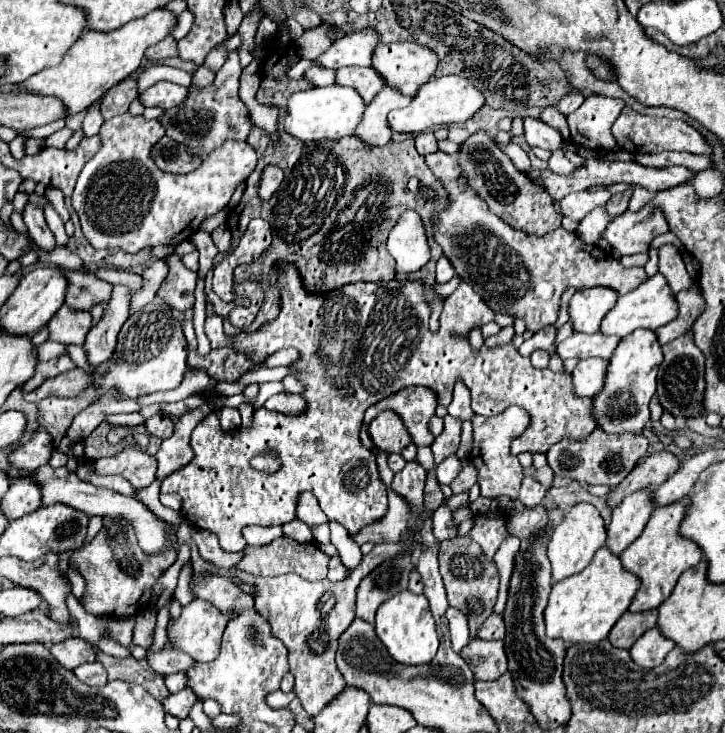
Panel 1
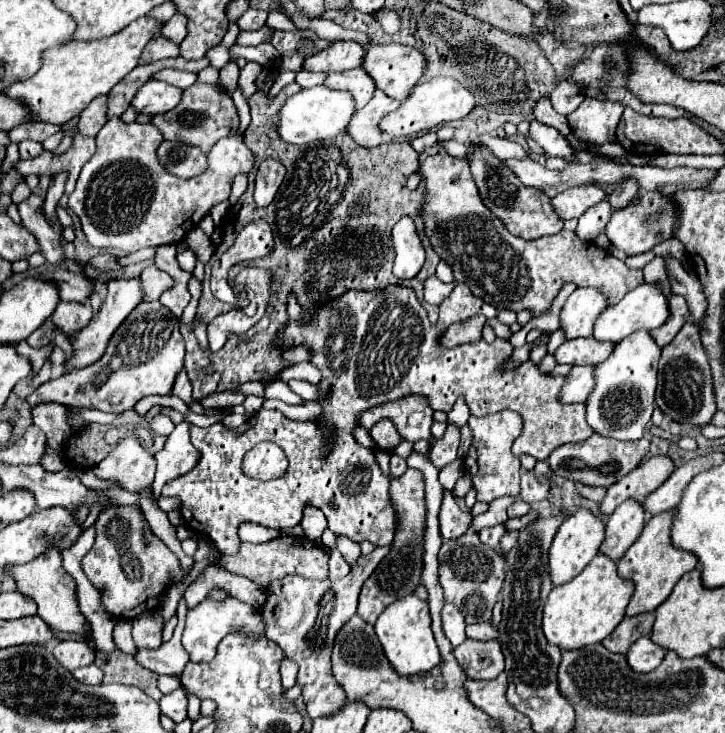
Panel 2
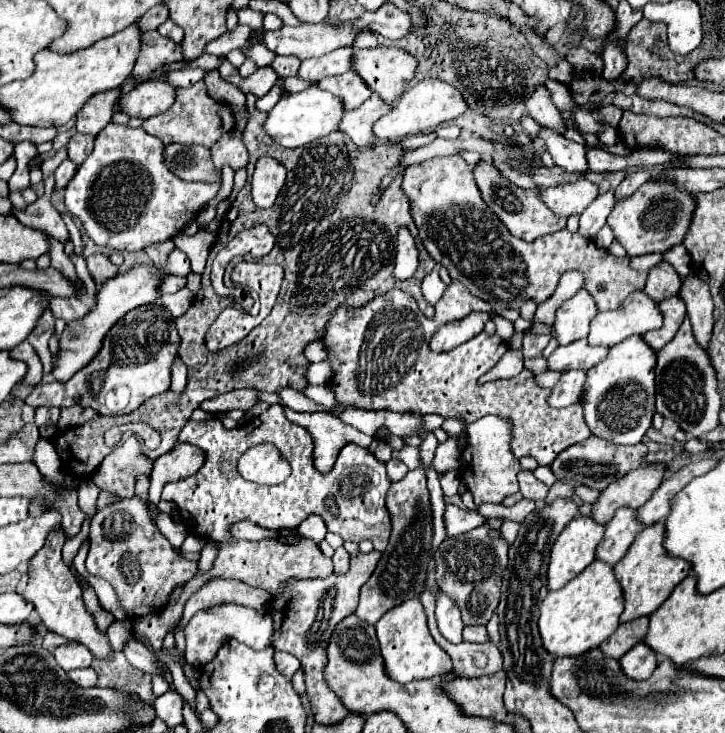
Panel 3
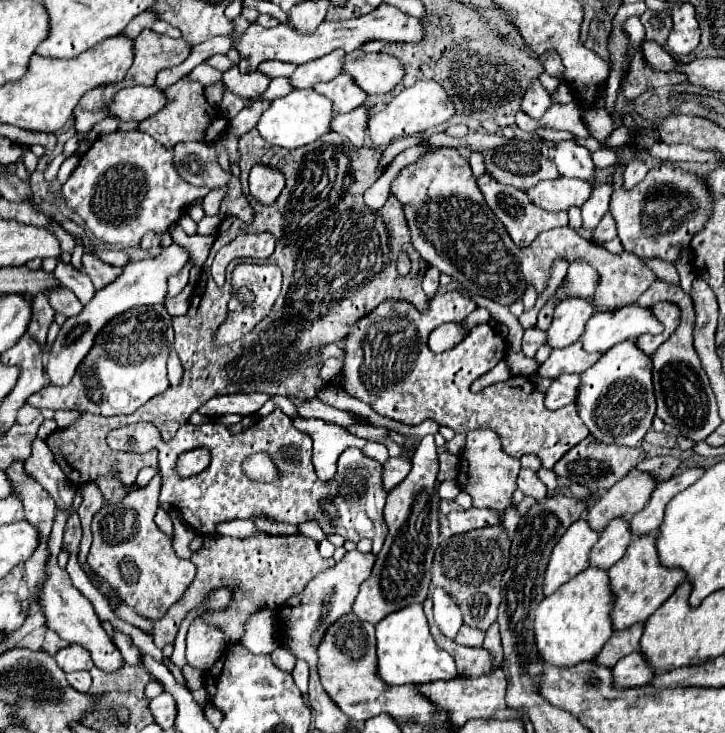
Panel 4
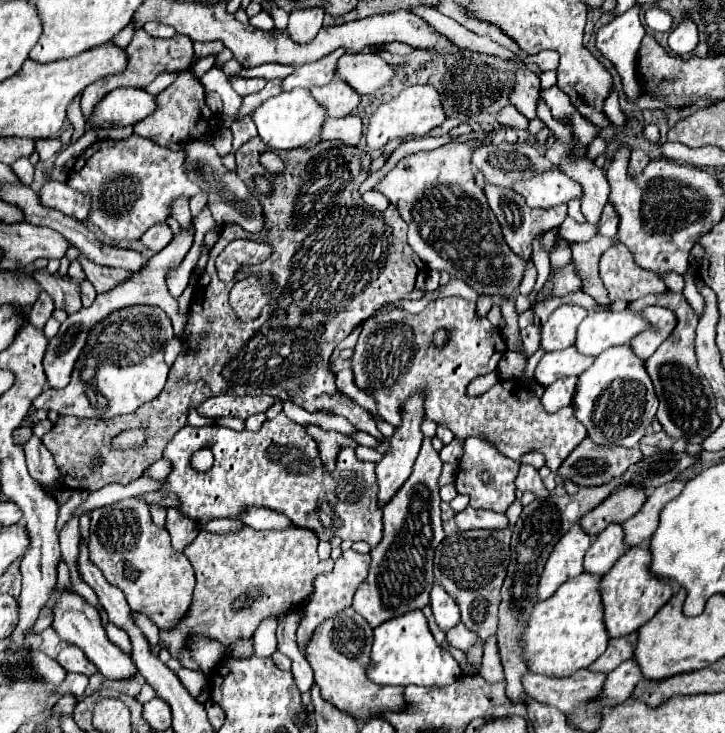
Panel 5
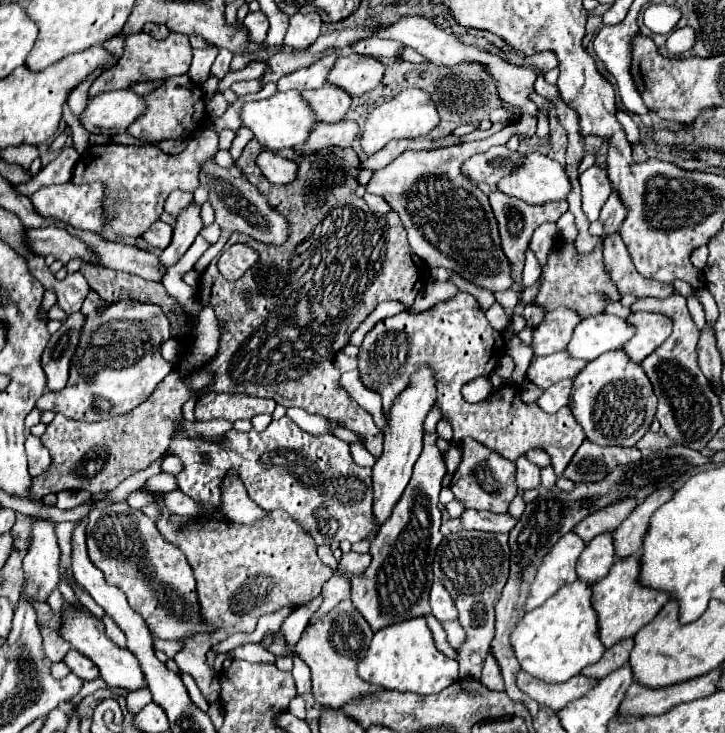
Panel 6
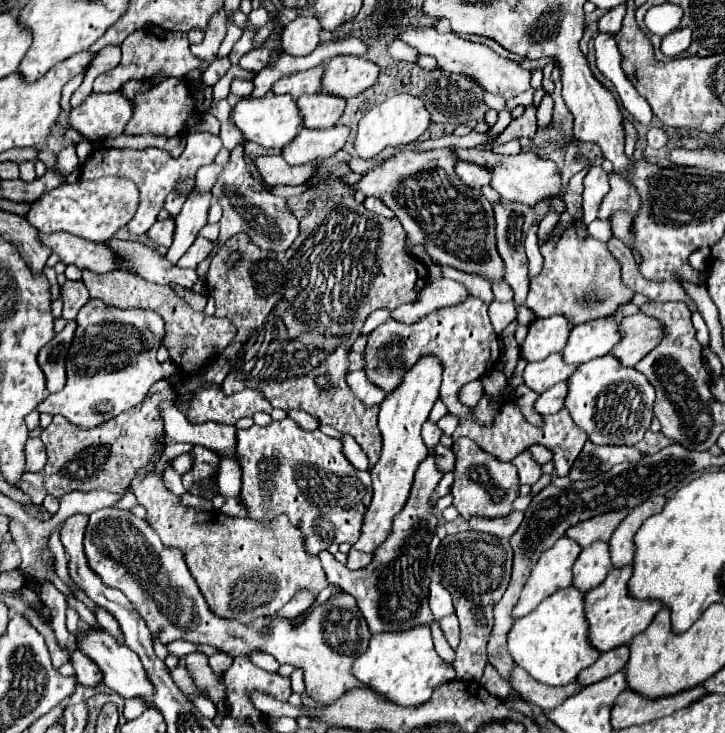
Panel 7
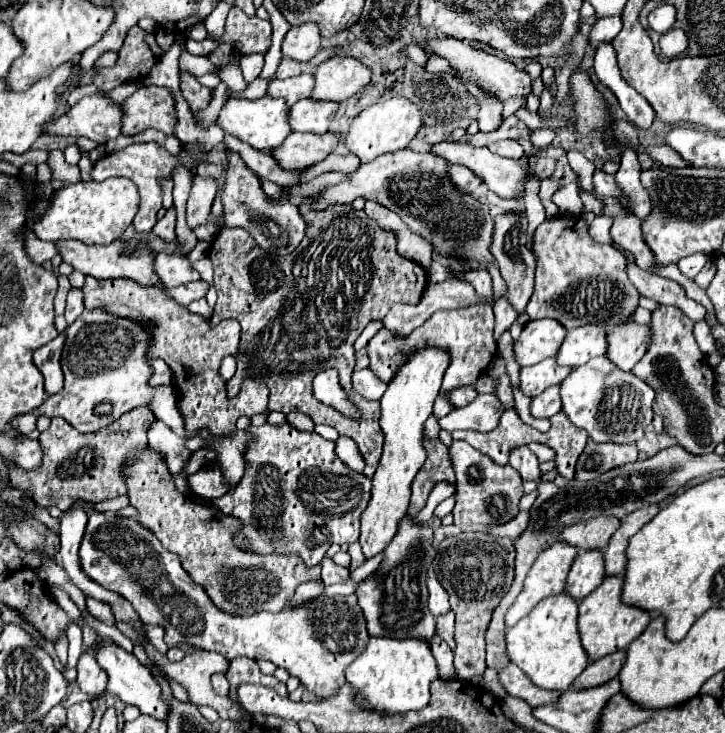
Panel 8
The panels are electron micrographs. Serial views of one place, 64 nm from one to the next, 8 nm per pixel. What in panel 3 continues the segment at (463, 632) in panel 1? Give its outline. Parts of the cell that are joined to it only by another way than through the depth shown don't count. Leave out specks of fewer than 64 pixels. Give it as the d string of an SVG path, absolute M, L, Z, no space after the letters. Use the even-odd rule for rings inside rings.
M442 590L436 592L436 622L438 622L438 630L446 640L450 640L452 644L462 642L464 624L460 618L460 608Z

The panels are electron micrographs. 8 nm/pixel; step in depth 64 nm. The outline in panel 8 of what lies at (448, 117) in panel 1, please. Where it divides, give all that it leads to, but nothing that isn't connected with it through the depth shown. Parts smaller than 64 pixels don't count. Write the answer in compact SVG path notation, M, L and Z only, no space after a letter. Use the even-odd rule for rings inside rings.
M390 98L386 102L374 104L366 110L362 110L350 124L350 130L344 138L346 148L356 154L360 158L360 162L364 160L374 160L380 154L386 152L398 152L402 148L408 146L408 142L418 134L422 126L420 120L420 112L416 110L416 104L408 104L408 100L404 98Z

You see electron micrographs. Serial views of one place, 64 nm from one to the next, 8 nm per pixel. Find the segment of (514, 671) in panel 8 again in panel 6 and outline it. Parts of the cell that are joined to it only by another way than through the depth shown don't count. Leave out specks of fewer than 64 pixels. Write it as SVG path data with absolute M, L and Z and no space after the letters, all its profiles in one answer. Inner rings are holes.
M520 670L516 678L516 684L524 694L528 694L540 706L552 710L560 710L564 708L564 704L580 698L580 692L588 692L588 688L596 686L596 682L598 680L588 680L580 674L576 676L576 680L568 680L568 684L544 684L542 680L528 676L524 670Z

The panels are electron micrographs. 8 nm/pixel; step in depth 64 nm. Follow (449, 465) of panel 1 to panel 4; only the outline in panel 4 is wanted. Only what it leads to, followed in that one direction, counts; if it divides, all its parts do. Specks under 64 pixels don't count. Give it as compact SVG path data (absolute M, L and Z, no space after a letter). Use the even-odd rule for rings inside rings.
M446 480L438 486L438 496L442 500L454 500L460 494L460 486L456 484L456 480Z

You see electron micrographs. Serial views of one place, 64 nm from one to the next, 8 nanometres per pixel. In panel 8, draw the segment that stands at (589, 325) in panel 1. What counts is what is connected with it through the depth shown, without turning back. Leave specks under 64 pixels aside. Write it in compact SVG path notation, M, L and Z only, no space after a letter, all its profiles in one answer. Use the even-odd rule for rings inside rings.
M530 320L518 340L514 340L514 356L520 366L538 364L556 354L566 330L556 320Z

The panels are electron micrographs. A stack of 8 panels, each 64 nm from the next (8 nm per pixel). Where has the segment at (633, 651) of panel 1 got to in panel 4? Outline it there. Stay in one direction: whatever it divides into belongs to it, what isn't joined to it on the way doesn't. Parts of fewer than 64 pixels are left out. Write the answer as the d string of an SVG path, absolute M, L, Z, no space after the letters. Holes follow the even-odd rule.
M632 652L632 654L624 656L624 660L620 660L612 668L612 686L616 690L642 686L654 676L654 672L648 668L648 664L642 658L644 656L640 652Z

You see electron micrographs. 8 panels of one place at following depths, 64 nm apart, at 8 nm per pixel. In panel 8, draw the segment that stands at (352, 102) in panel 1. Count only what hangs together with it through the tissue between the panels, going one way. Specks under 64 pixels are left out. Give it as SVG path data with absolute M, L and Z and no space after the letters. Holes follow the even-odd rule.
M264 96L258 100L246 100L246 98L228 98L216 118L216 124L230 136L240 138L242 142L250 144L256 150L272 150L276 144L284 142L284 136L290 134L288 128L288 108L284 100Z

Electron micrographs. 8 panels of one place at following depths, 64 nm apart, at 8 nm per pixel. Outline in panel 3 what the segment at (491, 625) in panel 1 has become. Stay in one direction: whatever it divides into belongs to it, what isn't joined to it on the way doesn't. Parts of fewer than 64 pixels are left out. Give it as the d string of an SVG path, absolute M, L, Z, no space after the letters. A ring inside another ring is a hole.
M464 626L462 640L464 640L464 642L476 642L476 644L484 644L484 642L488 642L486 628L484 628L484 626Z

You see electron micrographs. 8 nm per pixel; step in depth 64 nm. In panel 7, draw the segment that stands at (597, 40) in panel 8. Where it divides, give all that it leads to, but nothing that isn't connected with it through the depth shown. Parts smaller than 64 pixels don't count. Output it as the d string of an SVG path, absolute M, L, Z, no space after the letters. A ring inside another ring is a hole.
M620 4L620 6L616 6L614 10L608 10L608 12L598 20L598 32L602 32L602 34L616 34L616 32L622 28L624 8L626 8L626 4Z

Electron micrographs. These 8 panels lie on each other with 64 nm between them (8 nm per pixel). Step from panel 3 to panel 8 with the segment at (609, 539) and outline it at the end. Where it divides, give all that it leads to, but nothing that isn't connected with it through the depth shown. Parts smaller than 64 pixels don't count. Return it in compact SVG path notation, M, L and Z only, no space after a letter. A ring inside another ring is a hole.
M580 552L572 562L564 592L572 596L576 602L580 602L584 596L596 590L602 580L604 580L604 568L600 552Z

